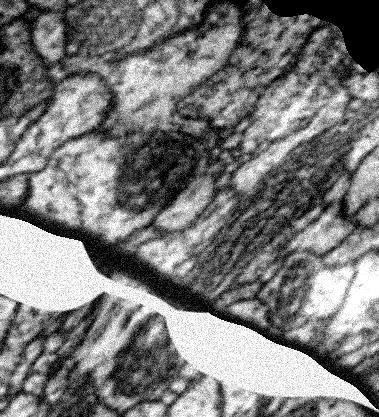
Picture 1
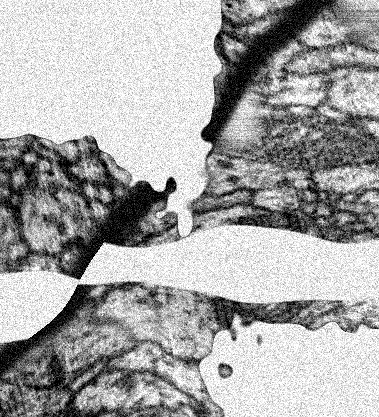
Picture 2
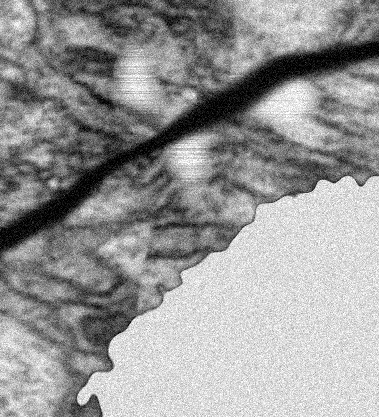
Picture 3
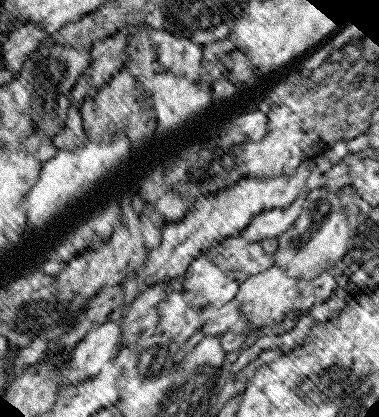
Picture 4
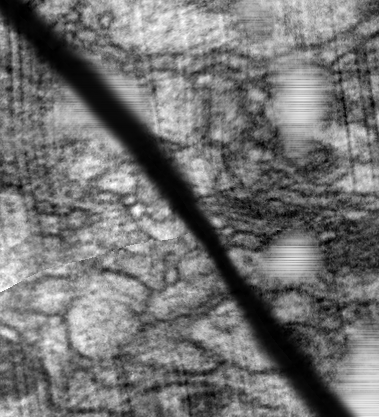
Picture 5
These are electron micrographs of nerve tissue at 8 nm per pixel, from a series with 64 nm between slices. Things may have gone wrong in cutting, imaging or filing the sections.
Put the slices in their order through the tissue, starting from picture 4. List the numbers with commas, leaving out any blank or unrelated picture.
4, 3, 5, 2, 1

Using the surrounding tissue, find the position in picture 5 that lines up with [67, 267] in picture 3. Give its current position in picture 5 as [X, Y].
[167, 353]

